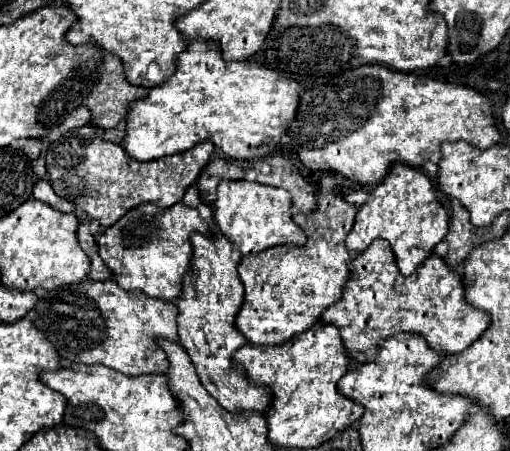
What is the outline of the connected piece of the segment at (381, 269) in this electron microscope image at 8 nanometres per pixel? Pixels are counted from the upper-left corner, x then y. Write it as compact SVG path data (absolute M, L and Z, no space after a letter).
M375 239L363 253L359 253L357 259L353 259L351 281L347 283L347 289L343 289L343 297L337 303L333 303L327 311L323 311L321 323L339 325L341 337L347 345L347 355L353 361L367 363L367 361L375 359L375 355L379 353L379 347L385 339L389 339L397 333L403 333L403 331L423 335L427 339L427 343L441 353L459 353L483 335L483 331L491 325L491 315L479 311L473 305L467 305L463 277L459 273L455 273L443 257L431 253L411 277L403 277L401 271L397 269L391 245L385 239Z

